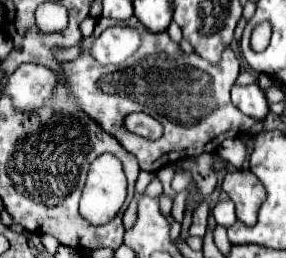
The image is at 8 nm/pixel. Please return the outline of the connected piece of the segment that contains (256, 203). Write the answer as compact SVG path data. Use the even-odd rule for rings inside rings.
M239 169L225 175L225 193L233 199L237 217L245 225L255 225L261 201L265 201L265 187L261 181L249 169Z

